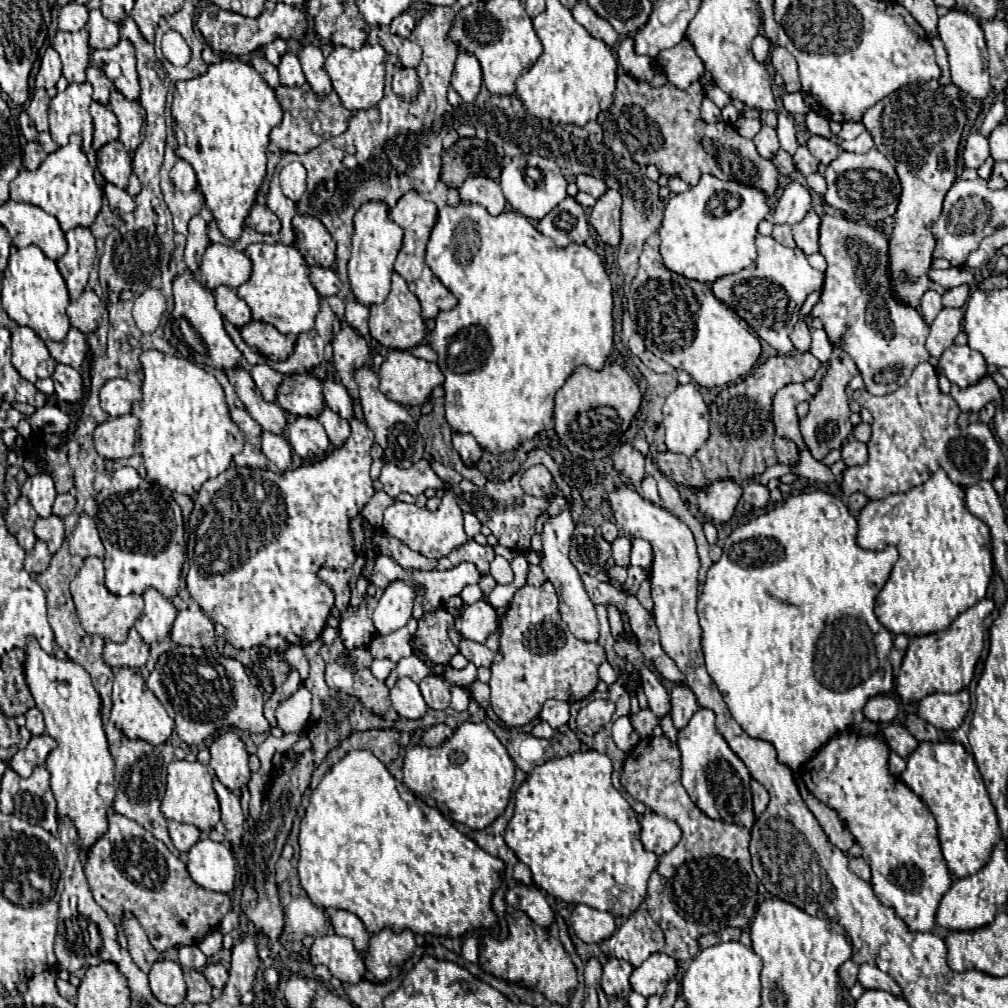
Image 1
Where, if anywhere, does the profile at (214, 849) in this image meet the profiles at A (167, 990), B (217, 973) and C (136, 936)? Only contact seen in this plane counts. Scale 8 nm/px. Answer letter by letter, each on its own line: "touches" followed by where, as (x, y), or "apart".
A: apart
B: apart
C: apart

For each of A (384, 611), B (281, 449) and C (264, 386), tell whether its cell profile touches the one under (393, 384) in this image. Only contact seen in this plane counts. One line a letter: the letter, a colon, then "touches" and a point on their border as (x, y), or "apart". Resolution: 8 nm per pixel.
A: apart
B: apart
C: apart

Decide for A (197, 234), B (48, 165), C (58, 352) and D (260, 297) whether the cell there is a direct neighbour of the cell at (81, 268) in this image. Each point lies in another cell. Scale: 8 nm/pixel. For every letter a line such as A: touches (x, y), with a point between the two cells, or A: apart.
A: apart
B: touches (77, 226)
C: apart
D: apart

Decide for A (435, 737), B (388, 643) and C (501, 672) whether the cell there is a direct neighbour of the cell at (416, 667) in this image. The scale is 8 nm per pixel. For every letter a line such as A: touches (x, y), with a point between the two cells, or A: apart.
A: apart
B: touches (405, 657)
C: apart

